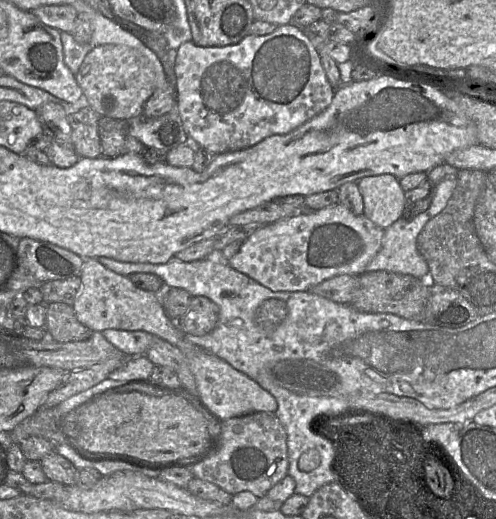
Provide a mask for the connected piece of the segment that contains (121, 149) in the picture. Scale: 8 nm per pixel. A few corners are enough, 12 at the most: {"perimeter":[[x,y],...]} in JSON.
{"perimeter":[[100,116],[104,157],[141,154],[127,120]]}

